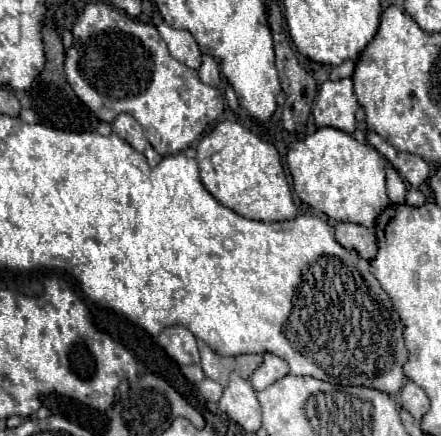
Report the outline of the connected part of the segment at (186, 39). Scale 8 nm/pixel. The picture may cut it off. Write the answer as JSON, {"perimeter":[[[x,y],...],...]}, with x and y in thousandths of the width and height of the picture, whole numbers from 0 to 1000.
{"perimeter":[[[376,50],[358,55],[358,73],[363,73],[367,92],[376,96],[385,124],[404,142],[413,142],[413,147],[422,147],[426,156],[440,156],[440,161],[454,156],[454,147],[458,147],[458,119],[449,110],[449,101],[440,96],[440,87],[431,83],[431,73],[399,69],[399,64],[381,60]]]}

